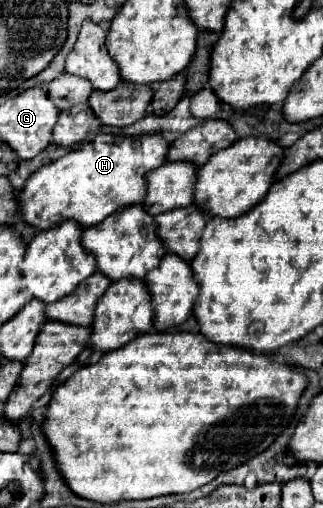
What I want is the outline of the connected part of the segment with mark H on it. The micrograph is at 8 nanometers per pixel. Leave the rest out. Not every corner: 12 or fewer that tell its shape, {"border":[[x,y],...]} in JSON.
{"border":[[97,134],[25,180],[25,224],[81,228],[143,202],[161,134]]}

